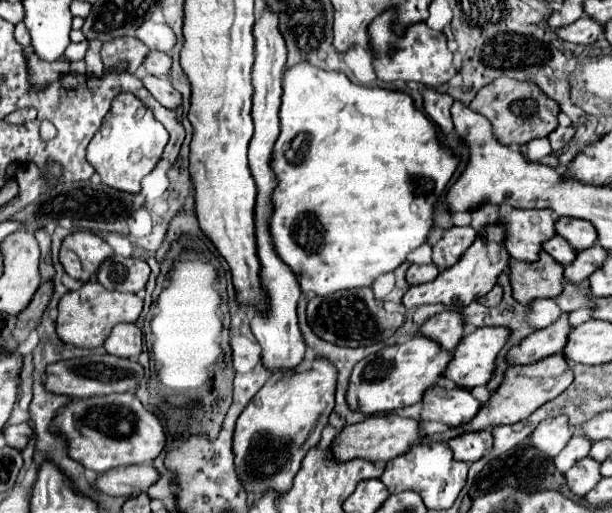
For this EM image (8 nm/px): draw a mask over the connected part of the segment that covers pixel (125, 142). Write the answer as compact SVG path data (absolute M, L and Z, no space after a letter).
M121 93L113 101L111 111L105 115L101 129L91 139L87 147L87 161L95 167L105 185L125 193L139 193L141 179L155 169L167 141L169 133L153 117L153 113L143 107L143 103L135 95Z

